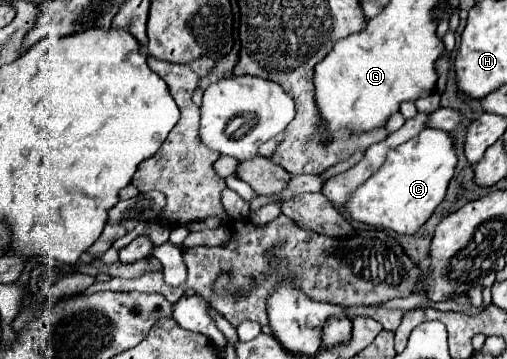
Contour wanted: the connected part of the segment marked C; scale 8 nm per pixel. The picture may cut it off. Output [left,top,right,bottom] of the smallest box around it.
[343,128,455,234]

